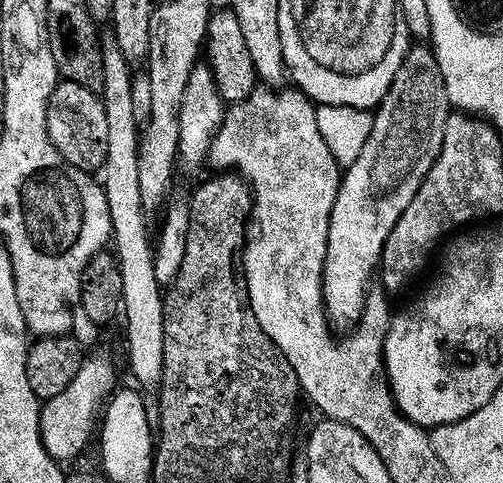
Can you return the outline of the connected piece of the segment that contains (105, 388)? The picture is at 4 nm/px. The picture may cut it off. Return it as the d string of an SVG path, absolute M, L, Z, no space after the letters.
M105 352L88 353L79 371L75 374L70 384L63 388L57 396L46 399L41 405L40 412L40 439L43 440L43 446L51 457L58 462L71 460L77 457L87 446L92 434L94 437L99 411L102 409L106 399L116 387L115 368L110 356Z

